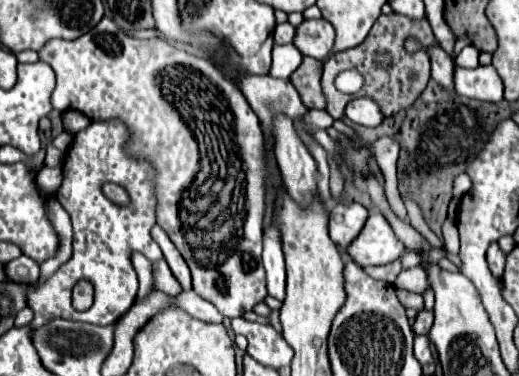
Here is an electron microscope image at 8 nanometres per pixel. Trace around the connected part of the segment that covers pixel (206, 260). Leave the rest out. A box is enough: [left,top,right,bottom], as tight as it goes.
[38,18,266,318]

